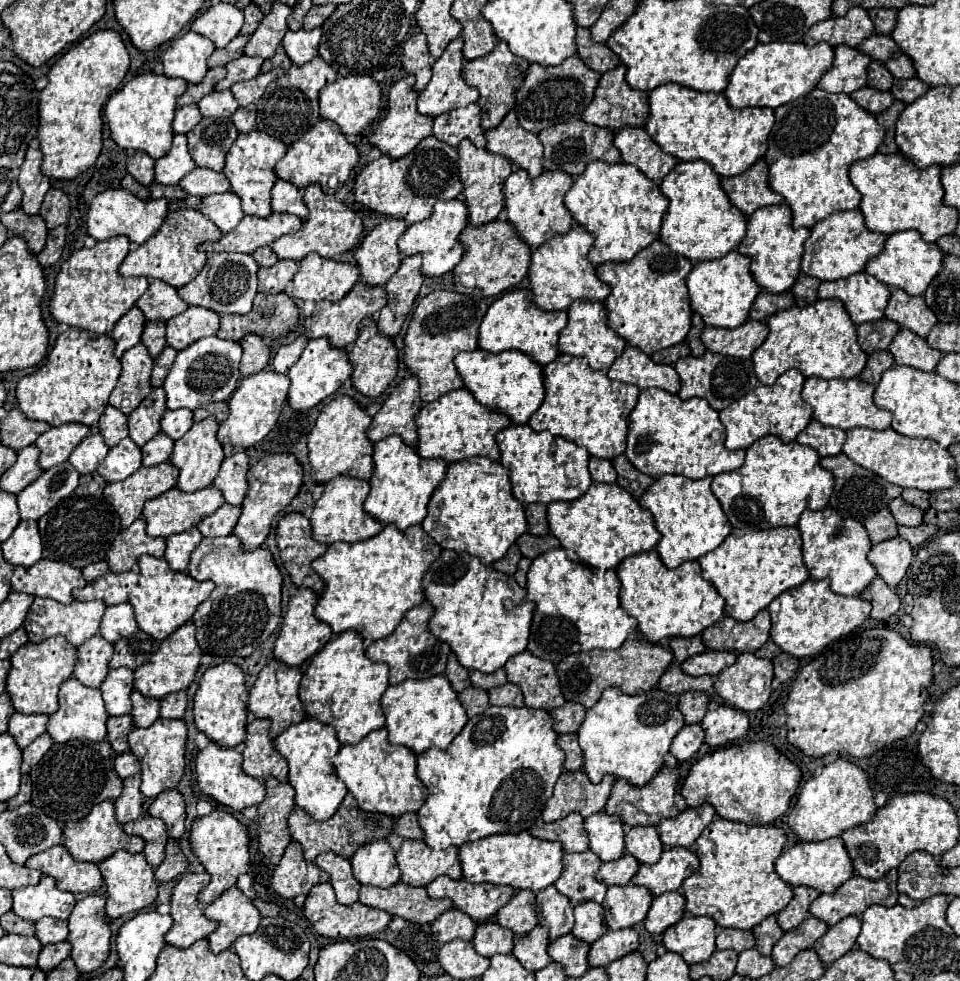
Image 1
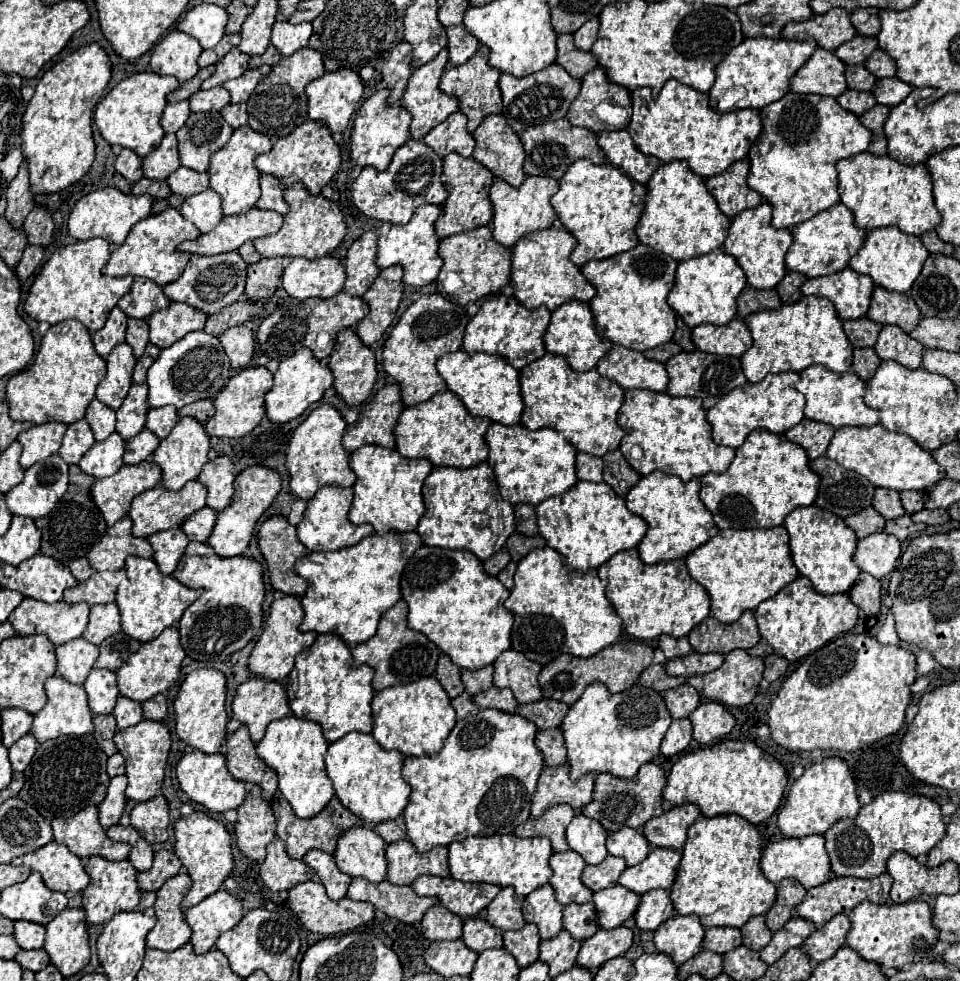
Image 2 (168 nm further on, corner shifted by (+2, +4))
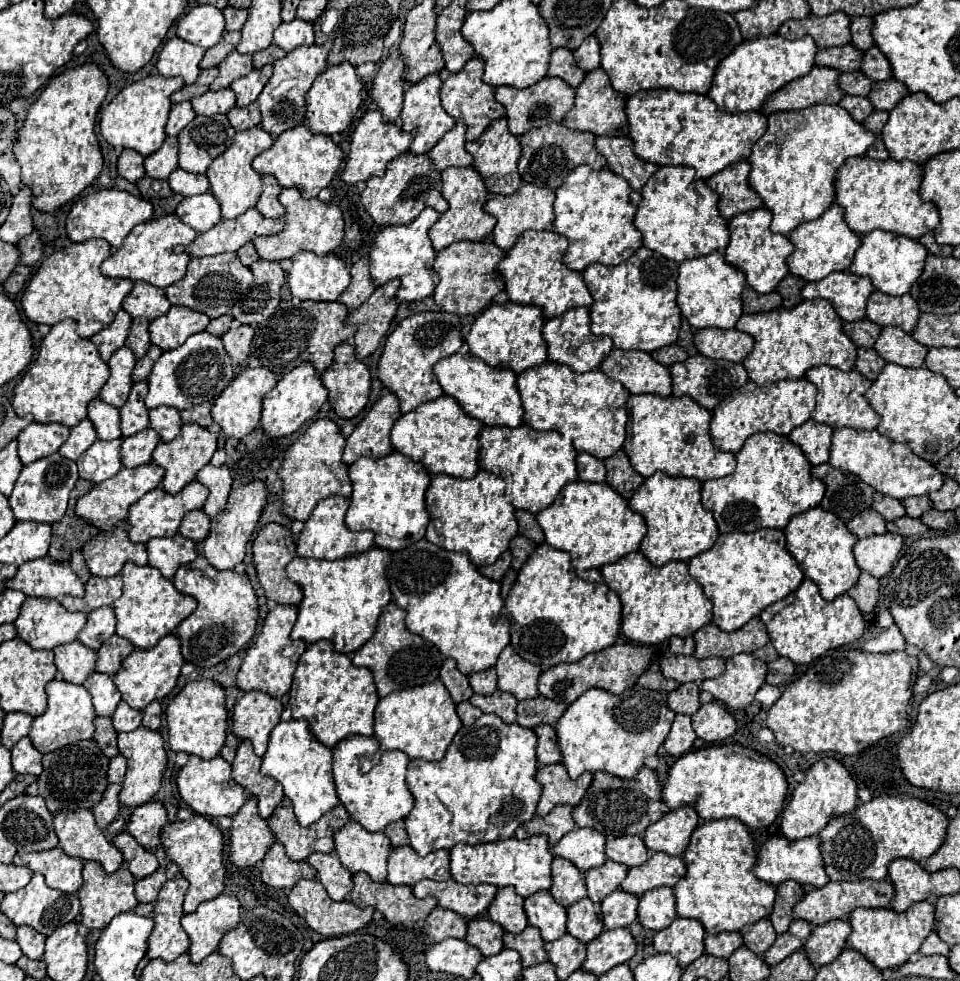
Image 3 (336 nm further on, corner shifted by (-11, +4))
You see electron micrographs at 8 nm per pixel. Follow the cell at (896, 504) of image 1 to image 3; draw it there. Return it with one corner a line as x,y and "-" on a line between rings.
875,494
871,508
875,512
879,512
885,520
897,520
897,518
905,516
905,506
901,504
901,500
885,496
885,494

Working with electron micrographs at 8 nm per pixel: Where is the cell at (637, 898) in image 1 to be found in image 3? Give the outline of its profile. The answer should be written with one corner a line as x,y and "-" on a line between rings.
615,890
601,902
603,910
603,924
605,928
627,928
631,922
637,920
637,906
639,898
625,890

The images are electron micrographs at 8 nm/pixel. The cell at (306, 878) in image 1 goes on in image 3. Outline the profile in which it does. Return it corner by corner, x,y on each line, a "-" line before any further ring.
275,842
263,858
261,878
273,888
293,888
301,878
315,878
317,872
307,862
293,862
285,854
285,846

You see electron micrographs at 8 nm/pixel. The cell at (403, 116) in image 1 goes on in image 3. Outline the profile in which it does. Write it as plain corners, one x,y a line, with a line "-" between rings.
379,108
367,112
351,136
351,154
349,154
345,170
341,172
341,180
347,184
357,184
357,182
369,180
371,176
385,174
385,166
395,156
407,152
411,146
411,140
413,140
413,132
401,130
399,124
395,124
395,122
385,122

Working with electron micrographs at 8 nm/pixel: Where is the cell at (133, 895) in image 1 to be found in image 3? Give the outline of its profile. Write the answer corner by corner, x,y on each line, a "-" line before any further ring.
85,862
83,868
83,880
85,884
79,890
79,900
81,900
81,924
87,926
89,930
93,928
105,928
109,920
119,914
119,912
133,912
137,908
137,898
135,898
135,876
127,868
119,868
113,874
107,874
101,864
95,862

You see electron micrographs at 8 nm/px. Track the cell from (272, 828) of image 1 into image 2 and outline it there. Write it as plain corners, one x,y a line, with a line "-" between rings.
248,788
248,794
236,812
238,820
234,834
238,850
252,860
264,860
266,844
276,838
276,820
272,818
270,802
260,800
258,788

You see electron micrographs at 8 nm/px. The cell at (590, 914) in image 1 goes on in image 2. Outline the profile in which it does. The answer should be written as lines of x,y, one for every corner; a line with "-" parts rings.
592,902
564,906
562,924
564,924
564,930
568,930
574,936
574,940
580,940
580,942
594,936
594,932
600,928
596,924
596,908

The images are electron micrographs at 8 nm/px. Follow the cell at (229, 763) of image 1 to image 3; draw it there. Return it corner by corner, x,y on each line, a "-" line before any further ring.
189,756
189,762
181,768
177,776
179,794
185,800
185,804
195,810
197,814
219,818
219,816
231,816
235,814
247,800
245,790
231,778
231,764
223,760
221,756
211,760
201,760
199,756

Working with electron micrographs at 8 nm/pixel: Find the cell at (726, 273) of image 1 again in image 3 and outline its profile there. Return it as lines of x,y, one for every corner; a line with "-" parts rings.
713,252
707,256
691,258
681,262
679,278
677,278
677,304
681,314
689,320
689,324
699,330
705,326
713,328
735,328
741,318
741,292
745,290
745,274
733,268
721,252

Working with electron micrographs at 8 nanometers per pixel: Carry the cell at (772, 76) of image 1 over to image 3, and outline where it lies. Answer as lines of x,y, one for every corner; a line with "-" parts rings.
775,34
769,38
745,40
725,60
721,60
707,96
731,113
761,110
773,92
781,90
791,80
805,76
815,66
813,56
817,56
817,44
811,36
787,40

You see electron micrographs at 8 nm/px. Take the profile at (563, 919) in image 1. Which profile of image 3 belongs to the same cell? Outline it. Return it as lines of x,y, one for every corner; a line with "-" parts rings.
541,890
525,898
525,912
531,926
541,930
545,942
559,940
567,932
567,910
549,896
549,890

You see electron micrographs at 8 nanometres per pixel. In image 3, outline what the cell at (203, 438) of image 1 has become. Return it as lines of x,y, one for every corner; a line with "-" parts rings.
185,424
181,428
181,434
173,442
161,442
153,452
153,462
165,468
163,490
169,494
181,492
181,488
185,488
185,484
189,484
197,476
197,472
211,462
215,450
217,450
217,438
199,424

